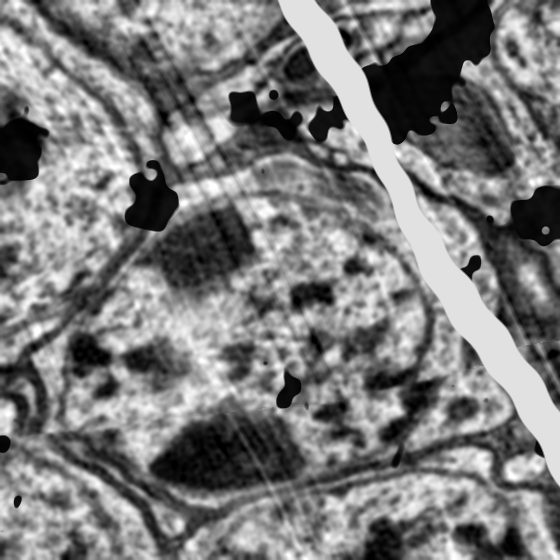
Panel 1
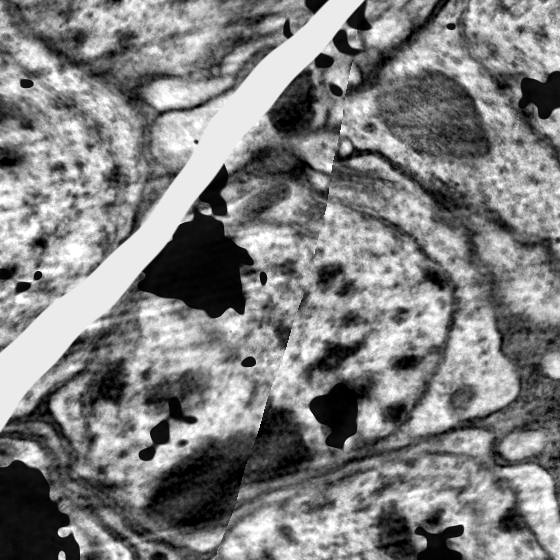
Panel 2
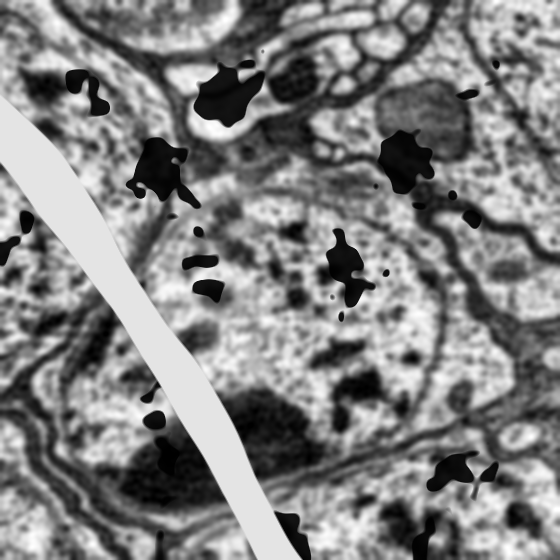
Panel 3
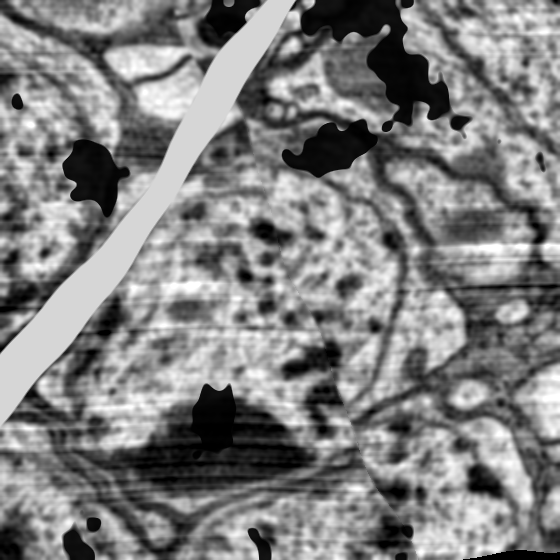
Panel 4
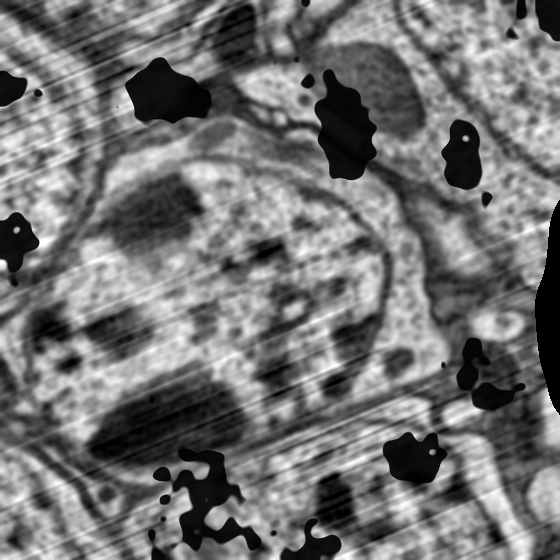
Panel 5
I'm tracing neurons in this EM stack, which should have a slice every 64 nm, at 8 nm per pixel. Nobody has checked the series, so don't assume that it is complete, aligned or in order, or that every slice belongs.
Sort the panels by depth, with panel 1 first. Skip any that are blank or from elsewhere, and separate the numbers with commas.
1, 5, 2, 3, 4

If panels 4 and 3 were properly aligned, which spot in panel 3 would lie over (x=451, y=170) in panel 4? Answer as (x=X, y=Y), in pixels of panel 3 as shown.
(x=487, y=217)

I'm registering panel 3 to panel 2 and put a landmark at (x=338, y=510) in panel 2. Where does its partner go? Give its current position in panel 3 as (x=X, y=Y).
(x=336, y=505)

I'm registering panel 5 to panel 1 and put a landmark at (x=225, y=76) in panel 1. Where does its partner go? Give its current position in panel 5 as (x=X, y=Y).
(x=162, y=41)

